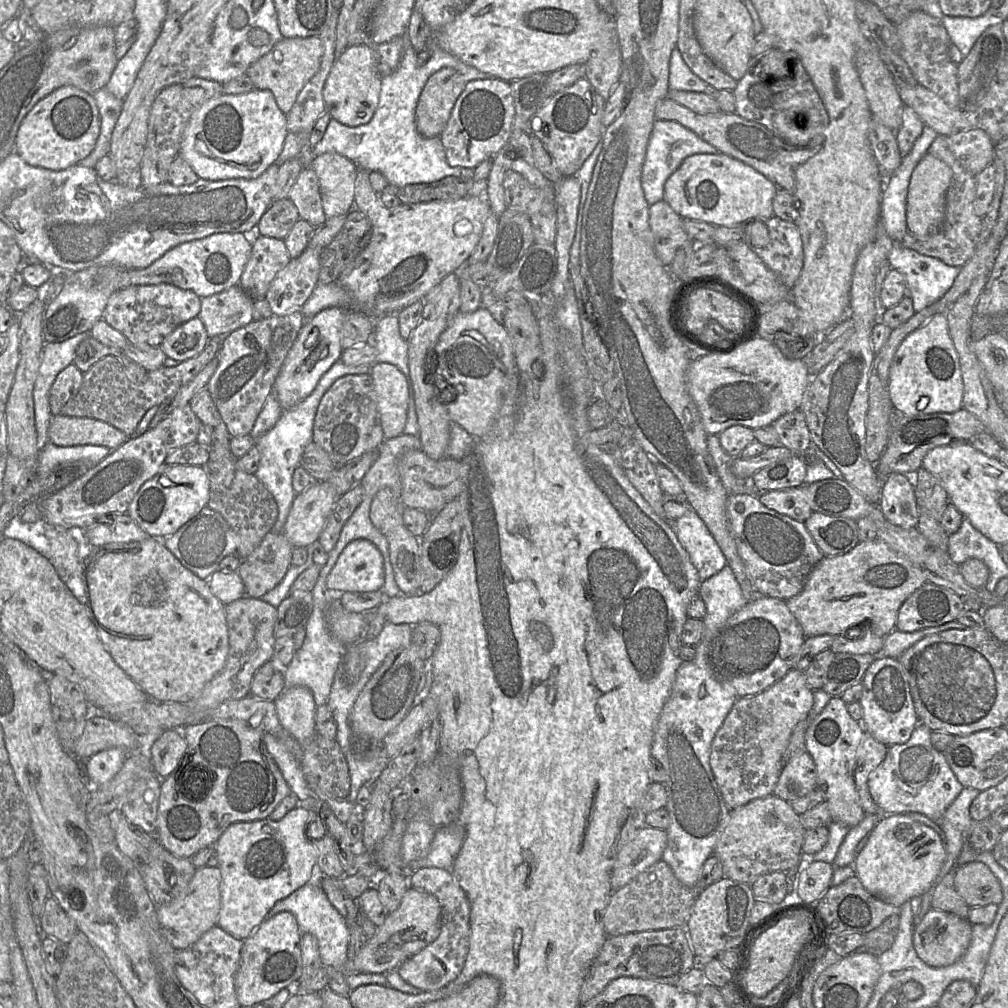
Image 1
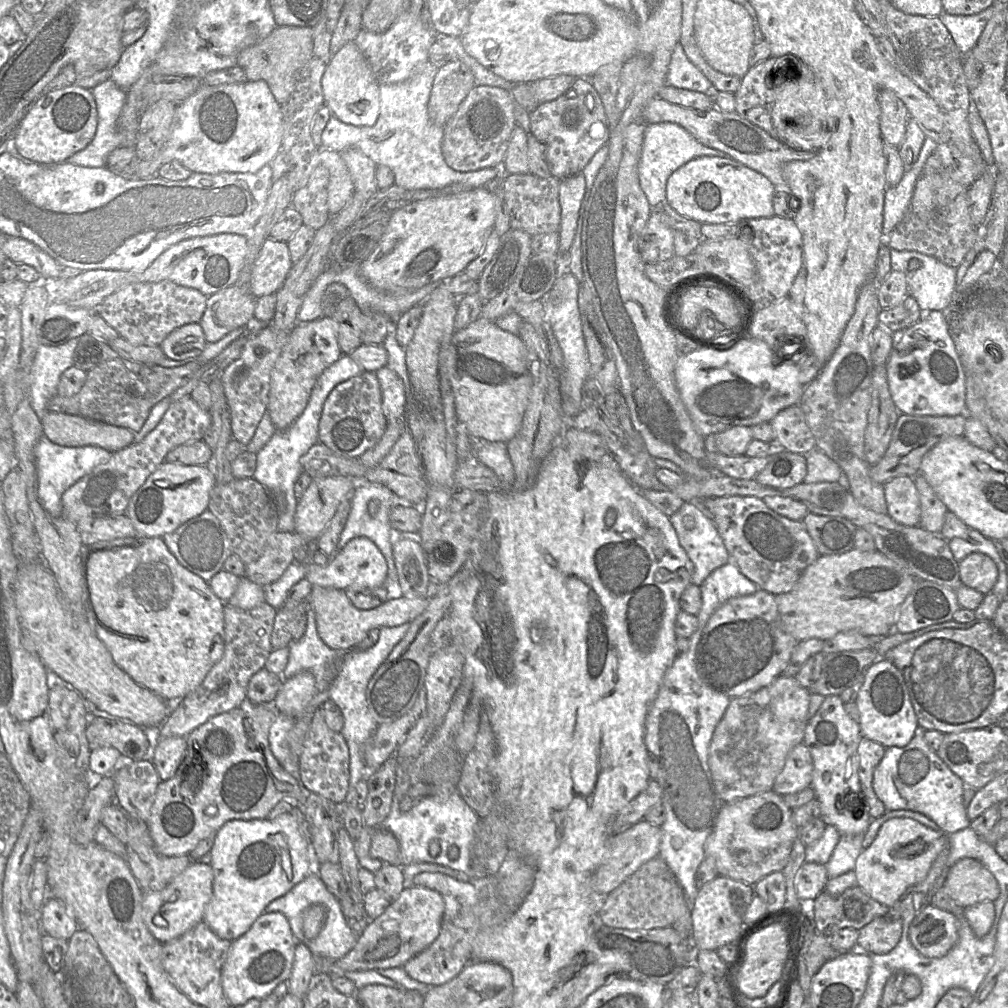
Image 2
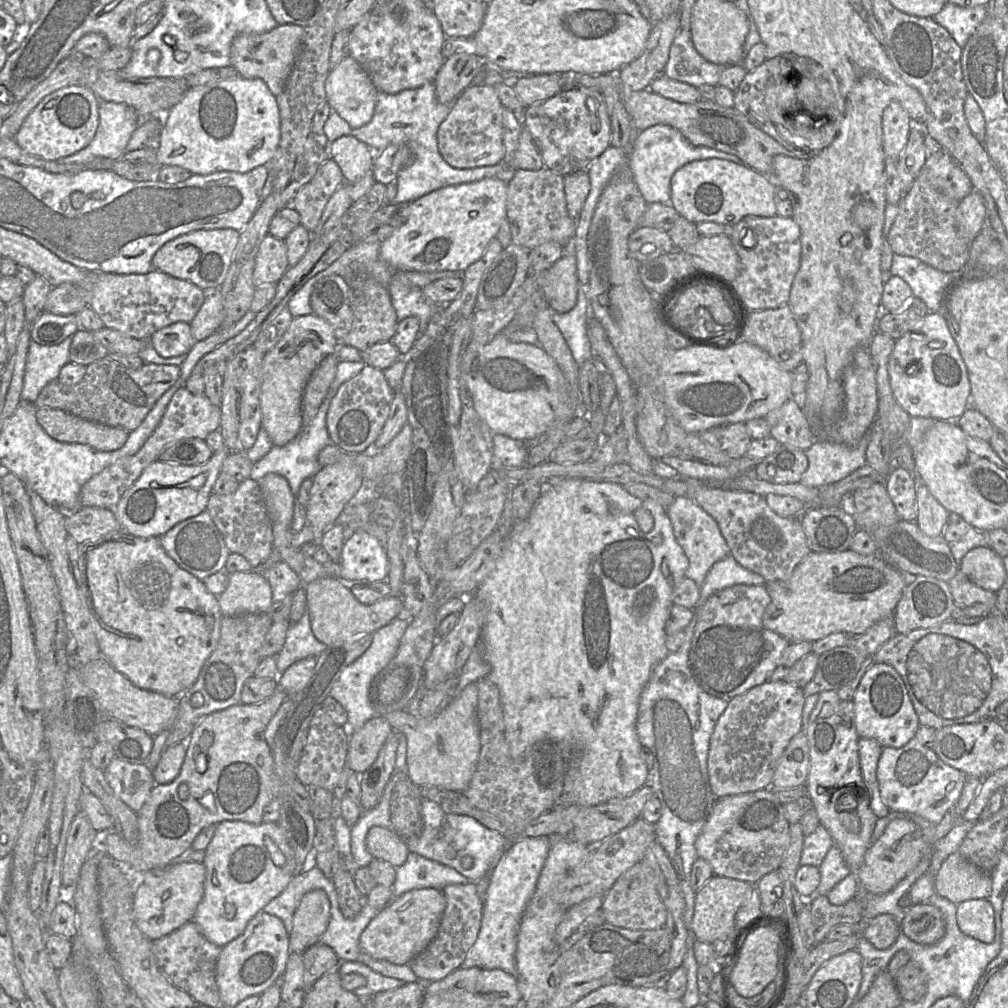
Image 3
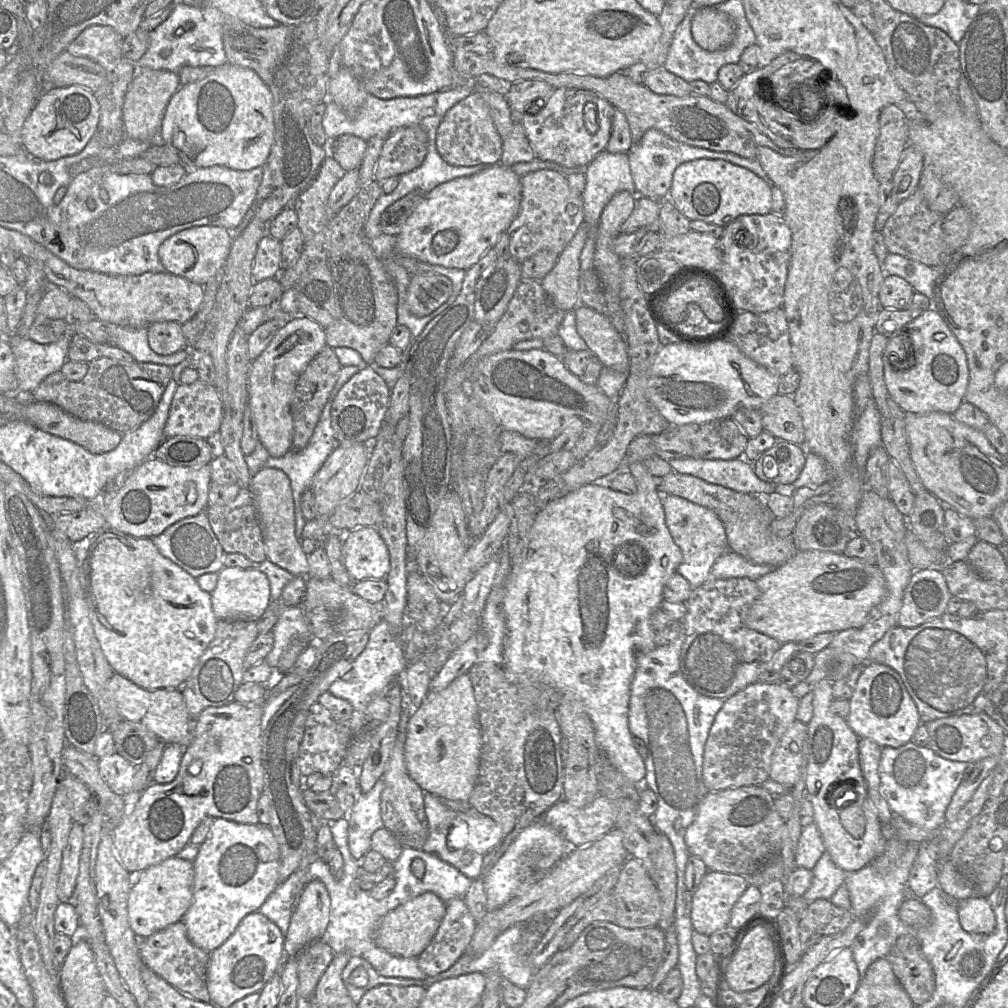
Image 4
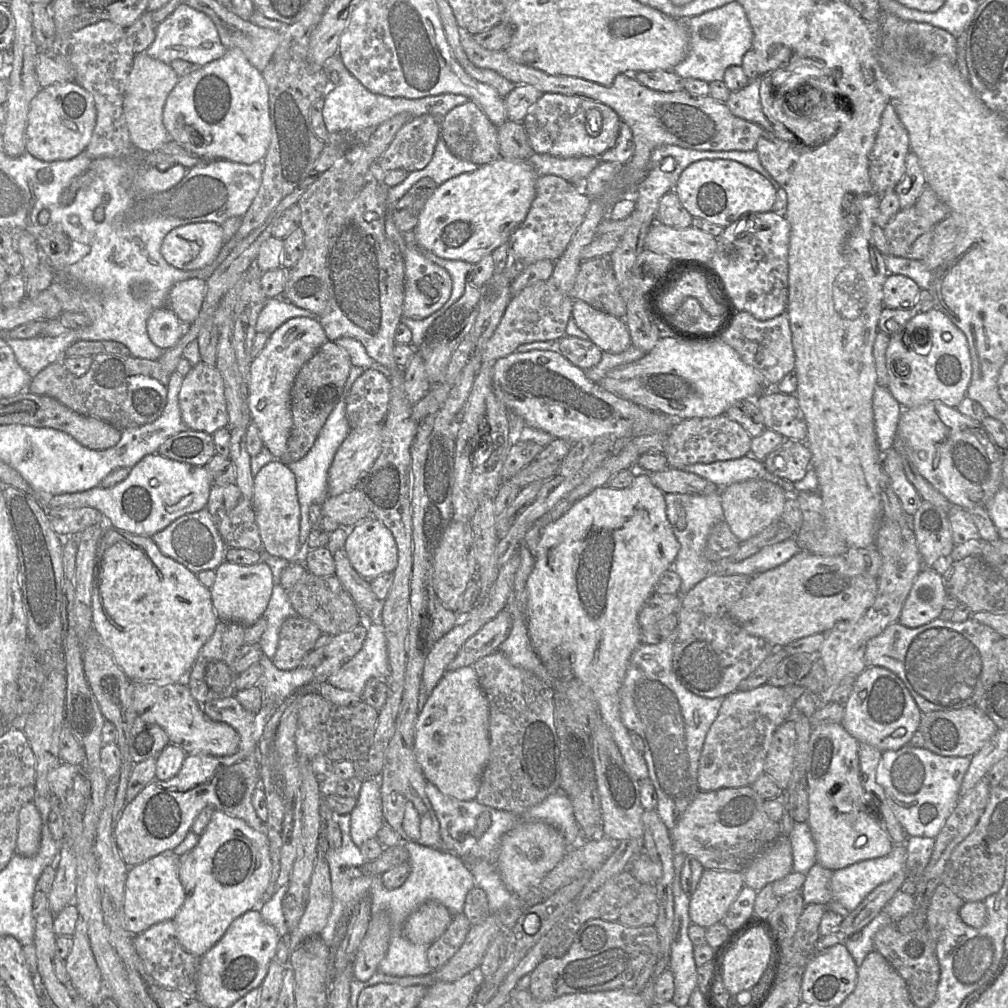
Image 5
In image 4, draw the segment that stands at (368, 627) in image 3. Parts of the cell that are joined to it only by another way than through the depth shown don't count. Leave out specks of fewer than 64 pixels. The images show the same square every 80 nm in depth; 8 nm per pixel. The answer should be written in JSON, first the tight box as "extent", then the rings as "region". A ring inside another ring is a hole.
{"extent":[302,578,383,640],"region":[[[306,578],[306,593],[302,605],[310,618],[311,630],[318,640],[333,635],[370,631],[383,620],[383,603],[371,603],[356,595],[351,588],[344,587],[332,578]]]}

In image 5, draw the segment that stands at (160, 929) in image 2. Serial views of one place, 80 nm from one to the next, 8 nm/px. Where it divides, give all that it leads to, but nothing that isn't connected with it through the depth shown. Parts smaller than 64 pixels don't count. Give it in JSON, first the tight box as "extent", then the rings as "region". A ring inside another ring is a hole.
{"extent":[123,852,185,937],"region":[[[165,852],[128,868],[123,917],[124,928],[133,937],[156,923],[174,919],[185,899],[185,893],[178,874],[179,865],[179,857],[173,852]]]}

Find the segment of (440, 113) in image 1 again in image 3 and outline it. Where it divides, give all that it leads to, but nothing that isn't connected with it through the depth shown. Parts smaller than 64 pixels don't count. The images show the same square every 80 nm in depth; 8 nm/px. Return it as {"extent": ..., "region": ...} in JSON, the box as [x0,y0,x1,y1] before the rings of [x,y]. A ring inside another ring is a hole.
{"extent":[433,53,486,104],"region":[[[456,53],[445,59],[433,82],[437,100],[442,104],[455,102],[486,65],[476,54]]]}

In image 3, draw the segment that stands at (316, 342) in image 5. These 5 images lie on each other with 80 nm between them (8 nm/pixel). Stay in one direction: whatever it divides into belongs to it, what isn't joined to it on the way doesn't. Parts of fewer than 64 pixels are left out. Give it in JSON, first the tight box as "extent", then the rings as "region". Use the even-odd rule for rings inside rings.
{"extent":[260,314,338,446],"region":[[[308,314],[293,317],[288,329],[281,339],[265,353],[262,363],[262,377],[260,385],[260,407],[262,412],[261,425],[266,430],[271,442],[275,446],[284,446],[293,440],[302,429],[301,402],[305,386],[312,372],[329,354],[336,353],[338,341],[334,336],[330,324],[323,318]]]}

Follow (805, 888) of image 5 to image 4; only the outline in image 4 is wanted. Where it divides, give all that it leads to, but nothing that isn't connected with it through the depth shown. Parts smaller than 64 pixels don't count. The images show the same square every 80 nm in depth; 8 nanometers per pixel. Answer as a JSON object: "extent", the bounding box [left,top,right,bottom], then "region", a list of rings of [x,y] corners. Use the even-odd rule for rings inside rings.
{"extent":[803,852,846,903],"region":[[[824,852],[812,869],[813,879],[803,899],[811,903],[816,899],[829,900],[844,883],[846,872],[832,861],[828,852]]]}

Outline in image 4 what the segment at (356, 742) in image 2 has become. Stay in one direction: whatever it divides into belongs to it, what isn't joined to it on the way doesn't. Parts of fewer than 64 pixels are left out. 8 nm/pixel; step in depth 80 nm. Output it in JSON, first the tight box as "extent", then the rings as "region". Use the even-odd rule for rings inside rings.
{"extent":[329,620,408,713],"region":[[[382,620],[369,631],[369,640],[364,650],[346,667],[344,674],[330,685],[329,692],[347,700],[352,705],[353,711],[365,713],[369,701],[395,685],[395,680],[408,665],[401,635],[397,636],[391,626]]]}

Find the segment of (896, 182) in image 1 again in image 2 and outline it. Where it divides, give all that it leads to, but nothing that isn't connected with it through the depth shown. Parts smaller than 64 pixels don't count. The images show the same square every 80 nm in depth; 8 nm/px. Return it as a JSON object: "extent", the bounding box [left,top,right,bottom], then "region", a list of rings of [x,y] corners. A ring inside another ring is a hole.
{"extent":[882,136,938,239],"region":[[[926,136],[915,164],[909,170],[904,171],[898,184],[887,186],[884,195],[882,223],[882,233],[885,239],[910,210],[915,183],[922,173],[926,160],[937,146],[938,144],[931,137]]]}

